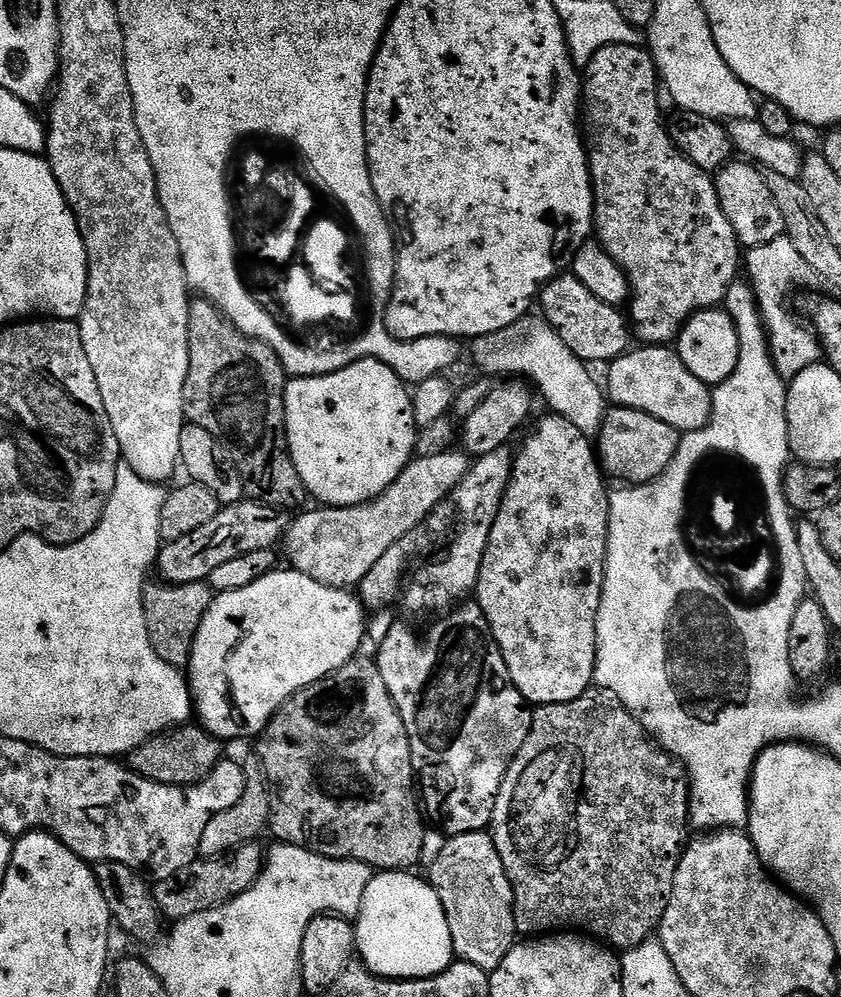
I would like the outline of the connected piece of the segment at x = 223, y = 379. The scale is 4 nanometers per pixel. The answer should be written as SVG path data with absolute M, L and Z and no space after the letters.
M196 298L191 301L188 310L188 341L190 342L190 370L186 374L186 386L184 387L185 421L194 426L202 426L202 430L210 430L210 434L214 434L214 438L218 438L218 442L224 444L224 451L232 457L232 461L236 464L238 474L242 478L244 494L247 499L257 501L261 504L268 504L272 508L281 510L289 510L288 508L296 508L295 510L303 509L305 507L304 500L307 501L309 495L306 486L302 482L302 478L298 474L298 470L294 466L292 455L288 453L288 431L284 425L284 385L286 383L286 373L280 359L262 342L242 335L242 333L224 317L223 312L221 312L211 300L205 300L203 298Z

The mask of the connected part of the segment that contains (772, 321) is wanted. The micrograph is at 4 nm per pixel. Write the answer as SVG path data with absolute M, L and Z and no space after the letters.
M787 235L774 238L774 242L766 242L757 248L749 248L746 252L746 268L748 272L752 293L756 296L756 307L760 309L760 317L768 329L768 348L772 352L772 362L785 381L792 381L802 370L812 364L819 364L822 360L820 341L816 339L811 327L799 324L792 317L788 309L788 291L795 284L809 279L810 273L802 254L794 250L794 242L790 242Z

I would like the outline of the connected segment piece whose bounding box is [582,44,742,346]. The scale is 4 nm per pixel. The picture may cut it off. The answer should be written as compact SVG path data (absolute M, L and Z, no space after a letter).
M611 44L598 50L598 54L594 54L594 58L586 65L586 79L582 84L582 136L586 141L588 169L592 175L592 193L596 195L594 232L598 237L598 243L623 270L628 279L631 288L630 305L632 304L630 328L635 339L637 336L640 339L637 341L644 346L671 345L679 336L682 327L698 310L715 309L723 305L728 293L728 285L737 283L736 267L739 264L741 267L742 264L742 248L734 234L734 226L730 226L720 205L720 199L716 193L716 181L709 173L694 166L694 162L687 160L674 146L666 127L665 117L660 117L660 96L662 97L662 88L658 83L656 63L652 61L652 53L647 47L640 44Z

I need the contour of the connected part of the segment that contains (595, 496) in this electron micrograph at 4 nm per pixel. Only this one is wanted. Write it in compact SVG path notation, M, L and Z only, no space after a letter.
M547 414L536 424L536 429L524 440L524 449L515 453L512 462L512 477L508 483L506 494L500 503L500 513L490 530L490 542L486 546L486 554L482 562L480 577L474 593L480 608L486 614L486 622L502 650L502 658L506 658L506 666L510 670L510 678L514 686L524 696L529 705L561 704L578 699L581 694L593 687L596 675L596 623L598 610L604 593L604 564L608 560L608 502L610 488L604 485L605 477L597 453L594 451L589 437L574 422L555 414Z

